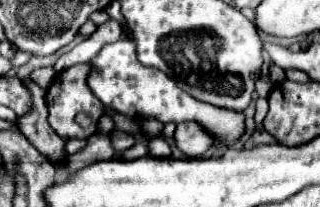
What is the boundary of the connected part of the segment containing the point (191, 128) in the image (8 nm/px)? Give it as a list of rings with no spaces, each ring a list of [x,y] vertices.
[[[179,123],[175,129],[175,145],[183,155],[199,157],[213,145],[213,141],[201,127],[197,127],[197,123]]]

